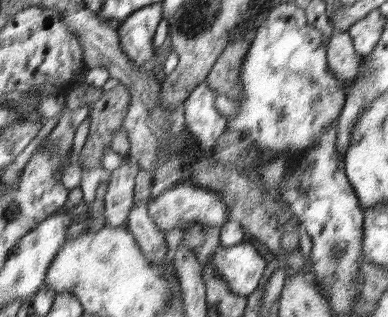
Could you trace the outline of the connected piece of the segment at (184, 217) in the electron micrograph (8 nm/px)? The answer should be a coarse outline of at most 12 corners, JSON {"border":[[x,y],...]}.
{"border":[[178,183],[149,216],[162,232],[190,221],[221,227],[228,204],[218,192]]}

